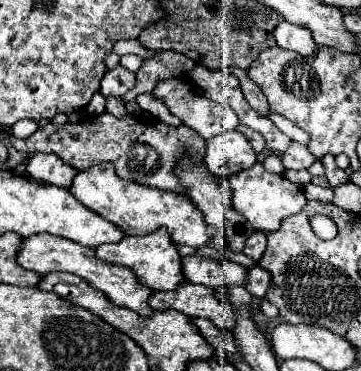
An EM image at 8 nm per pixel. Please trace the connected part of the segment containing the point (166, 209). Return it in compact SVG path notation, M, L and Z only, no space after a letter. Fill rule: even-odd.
M99 163L85 171L79 171L69 191L91 211L99 213L107 221L121 225L127 235L147 235L157 227L165 227L173 243L201 247L207 245L217 233L217 229L205 221L203 213L189 199L173 191L161 191L133 181L123 181L121 177L117 177L113 165L109 163Z

